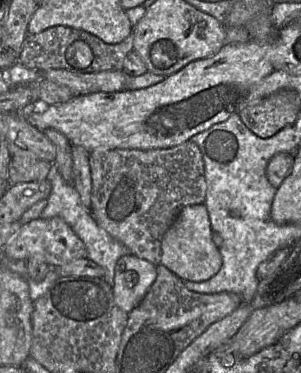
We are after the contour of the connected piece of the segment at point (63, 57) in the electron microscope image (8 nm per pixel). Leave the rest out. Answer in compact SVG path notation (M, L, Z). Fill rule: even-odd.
M54 26L37 34L28 34L23 42L19 60L29 69L45 72L64 69L77 73L97 73L122 70L124 60L133 50L133 32L117 44L108 44L93 34L81 29Z

